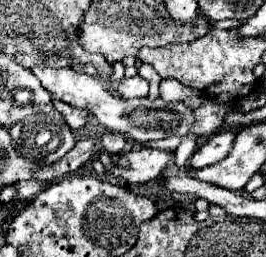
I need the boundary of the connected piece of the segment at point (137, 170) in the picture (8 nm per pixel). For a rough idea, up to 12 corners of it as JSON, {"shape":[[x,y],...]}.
{"shape":[[143,147],[121,155],[129,169],[107,173],[133,185],[153,181],[173,159],[173,151]]}

